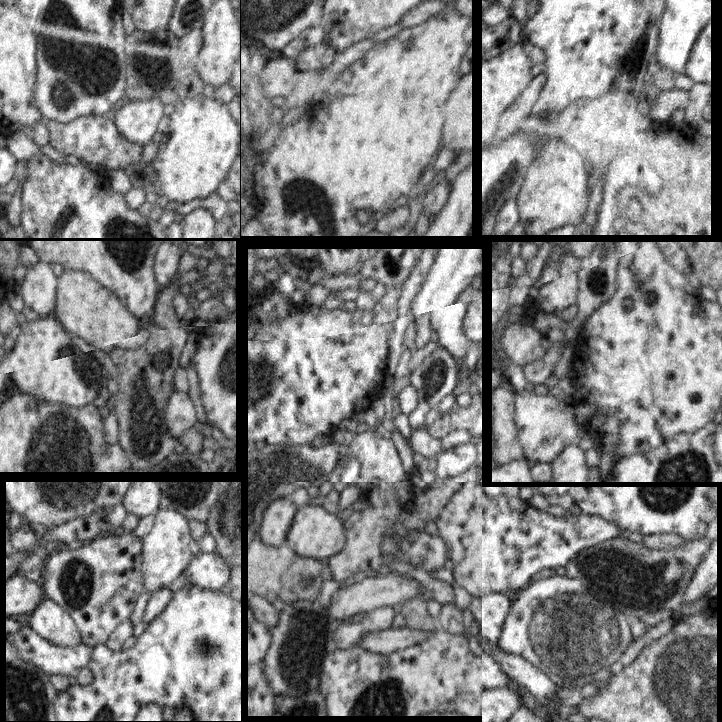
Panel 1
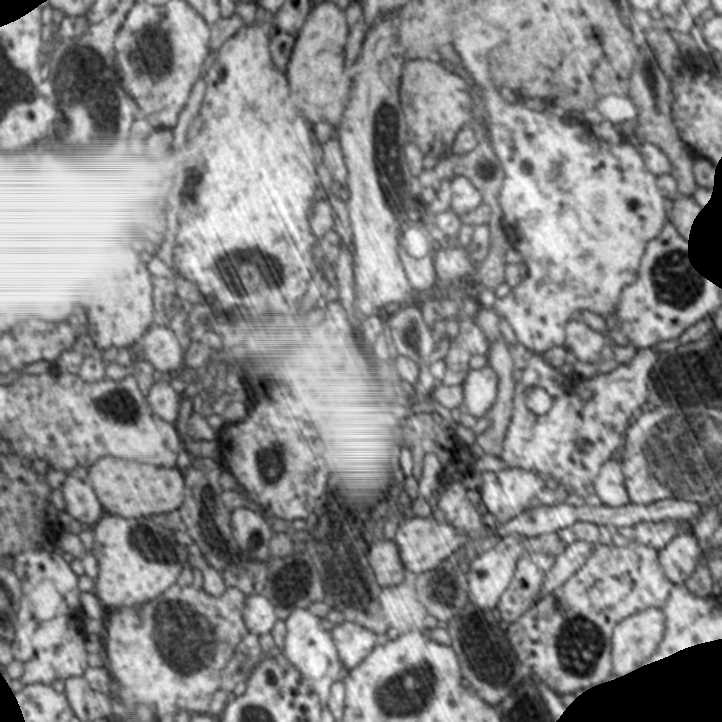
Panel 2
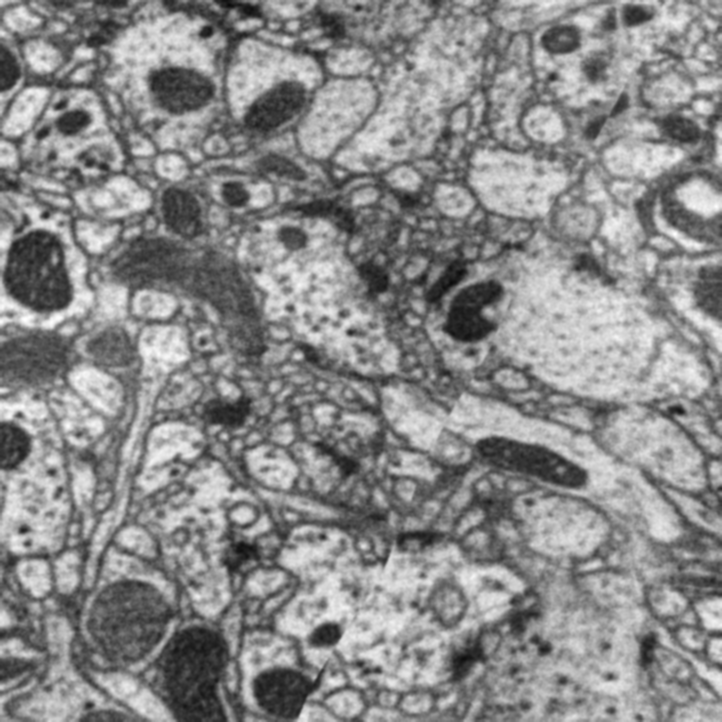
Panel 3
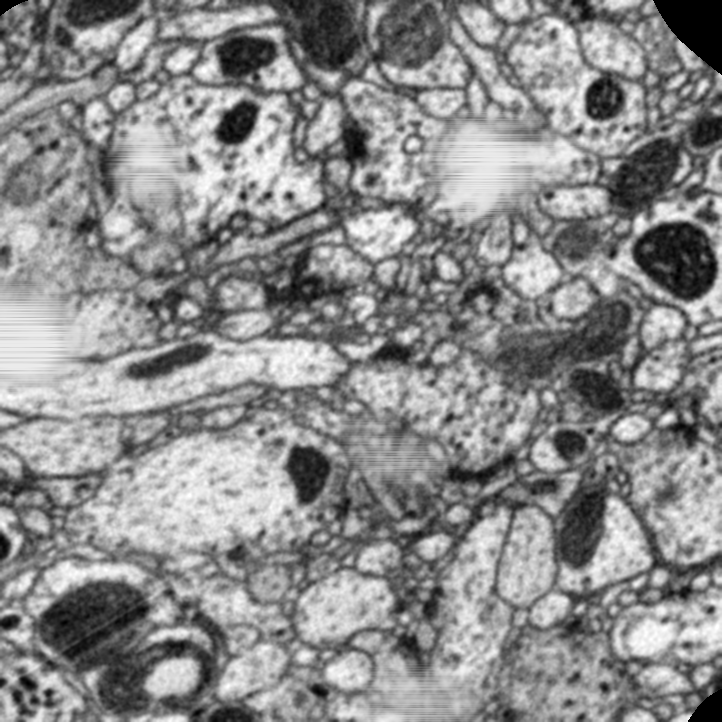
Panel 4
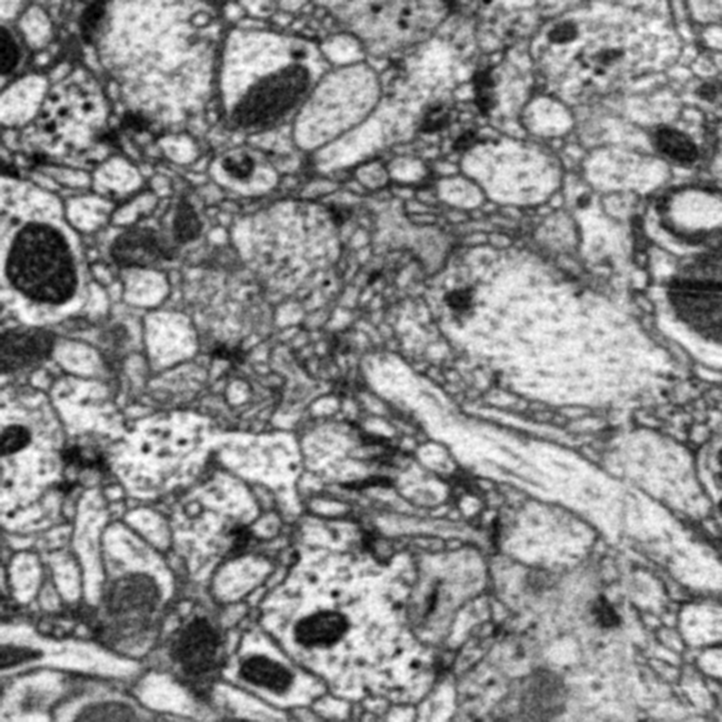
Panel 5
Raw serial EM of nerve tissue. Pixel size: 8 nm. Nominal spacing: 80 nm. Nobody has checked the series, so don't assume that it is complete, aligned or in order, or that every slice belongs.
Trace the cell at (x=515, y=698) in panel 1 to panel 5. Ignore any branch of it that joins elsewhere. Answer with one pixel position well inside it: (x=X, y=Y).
(x=25, y=572)

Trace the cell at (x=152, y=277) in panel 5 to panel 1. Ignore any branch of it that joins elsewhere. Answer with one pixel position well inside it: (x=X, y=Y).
(x=276, y=521)

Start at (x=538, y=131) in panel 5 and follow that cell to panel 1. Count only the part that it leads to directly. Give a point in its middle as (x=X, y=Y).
(x=138, y=119)

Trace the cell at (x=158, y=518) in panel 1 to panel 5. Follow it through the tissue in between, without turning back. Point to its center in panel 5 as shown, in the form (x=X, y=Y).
(x=117, y=179)

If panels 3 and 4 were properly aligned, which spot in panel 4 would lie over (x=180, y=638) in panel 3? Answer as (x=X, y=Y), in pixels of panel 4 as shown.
(x=352, y=44)

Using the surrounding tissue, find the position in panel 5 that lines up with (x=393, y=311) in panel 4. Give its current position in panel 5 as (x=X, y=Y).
(x=306, y=384)

